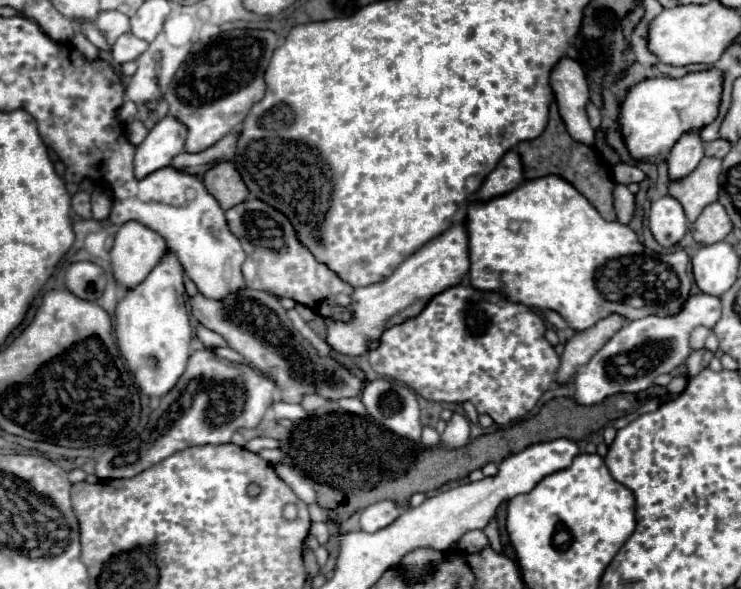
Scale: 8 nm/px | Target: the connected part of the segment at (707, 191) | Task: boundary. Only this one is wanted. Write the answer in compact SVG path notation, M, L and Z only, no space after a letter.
M704 156L692 174L676 182L670 182L670 188L668 188L670 196L682 204L690 224L696 222L700 212L708 204L716 202L718 176L720 176L720 160Z

